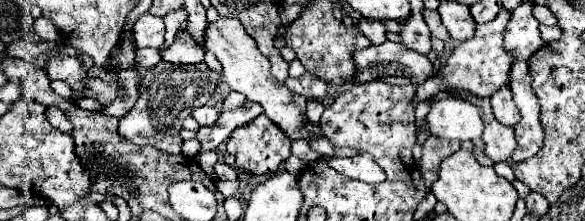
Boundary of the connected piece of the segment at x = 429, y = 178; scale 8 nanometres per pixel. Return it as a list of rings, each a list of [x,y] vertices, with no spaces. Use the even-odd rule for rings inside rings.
[[[432,135],[424,141],[422,177],[424,177],[426,185],[432,185],[432,181],[436,181],[436,171],[438,171],[438,165],[442,163],[442,159],[456,153],[458,149],[460,149],[460,141],[448,141],[448,139],[432,137]]]

